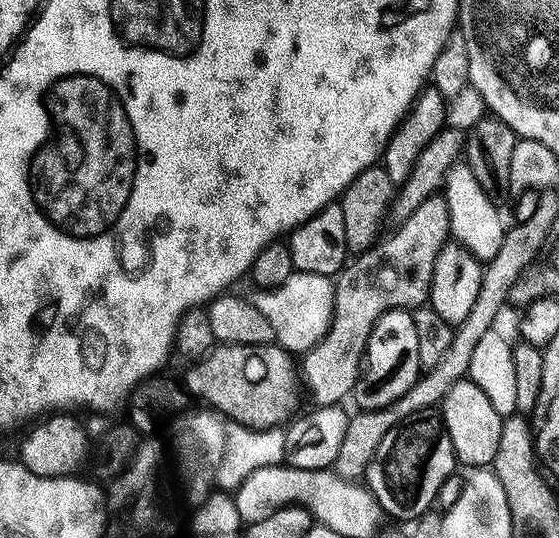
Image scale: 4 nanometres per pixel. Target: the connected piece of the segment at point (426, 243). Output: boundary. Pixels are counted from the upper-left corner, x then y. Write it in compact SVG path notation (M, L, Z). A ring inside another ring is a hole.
M439 194L426 199L407 220L401 221L390 237L379 239L373 248L367 248L349 261L333 281L332 300L354 300L354 324L357 328L372 330L378 319L394 308L413 310L425 305L430 299L430 283L440 250L451 239L448 202L445 195Z

